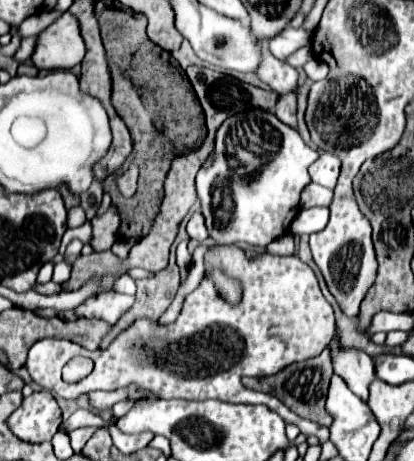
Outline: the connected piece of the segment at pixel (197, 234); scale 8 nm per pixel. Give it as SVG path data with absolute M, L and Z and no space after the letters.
M195 212L195 214L191 216L191 220L189 220L189 224L187 224L187 232L189 232L191 240L197 240L197 242L205 242L205 240L209 238L201 212Z

